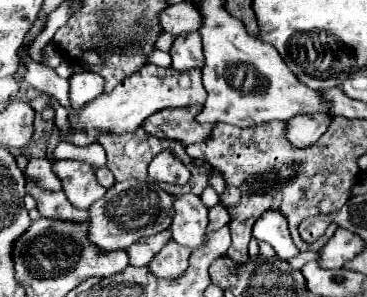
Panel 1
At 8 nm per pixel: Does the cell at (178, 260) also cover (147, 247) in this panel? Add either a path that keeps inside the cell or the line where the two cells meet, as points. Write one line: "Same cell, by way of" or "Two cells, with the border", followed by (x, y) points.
Two cells, with the border (149, 266), (154, 256), (173, 239)

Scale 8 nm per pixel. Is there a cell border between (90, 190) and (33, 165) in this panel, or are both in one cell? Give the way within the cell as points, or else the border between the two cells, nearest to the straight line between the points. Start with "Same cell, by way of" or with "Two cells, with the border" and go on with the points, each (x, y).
Two cells, with the border (53, 162), (53, 171), (58, 175), (58, 178), (60, 178), (60, 180), (62, 181), (63, 190)

